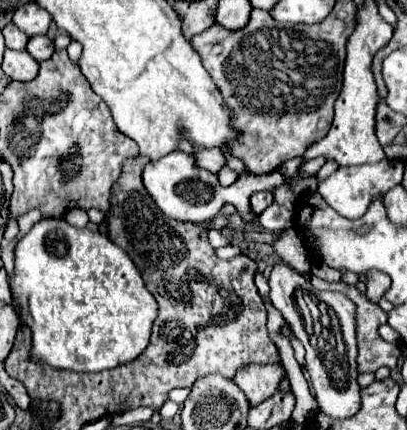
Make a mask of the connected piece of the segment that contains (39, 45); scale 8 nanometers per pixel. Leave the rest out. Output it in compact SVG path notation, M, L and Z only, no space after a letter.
M37 35L37 37L31 37L29 43L27 43L27 53L33 55L33 59L37 59L37 63L49 59L53 55L55 47L53 47L53 41L47 37L47 35Z

